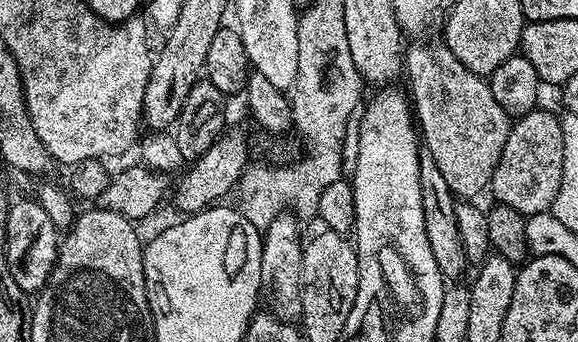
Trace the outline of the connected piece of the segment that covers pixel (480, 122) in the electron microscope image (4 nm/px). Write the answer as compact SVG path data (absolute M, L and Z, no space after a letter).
M417 41L413 48L406 50L403 55L403 71L407 76L409 74L408 94L411 96L411 106L415 112L415 122L419 128L420 138L423 140L424 150L431 153L431 157L435 157L435 165L439 165L440 172L443 173L444 180L447 181L450 191L461 201L473 201L478 197L477 194L488 188L489 181L493 176L495 165L499 161L499 157L503 153L503 145L507 145L507 137L511 126L511 117L501 106L499 101L495 101L495 97L491 97L491 89L488 82L482 76L471 73L471 69L467 69L467 65L463 65L463 61L459 61L459 57L455 57L455 53L451 53L451 49L445 46L444 42L425 43L429 41Z

